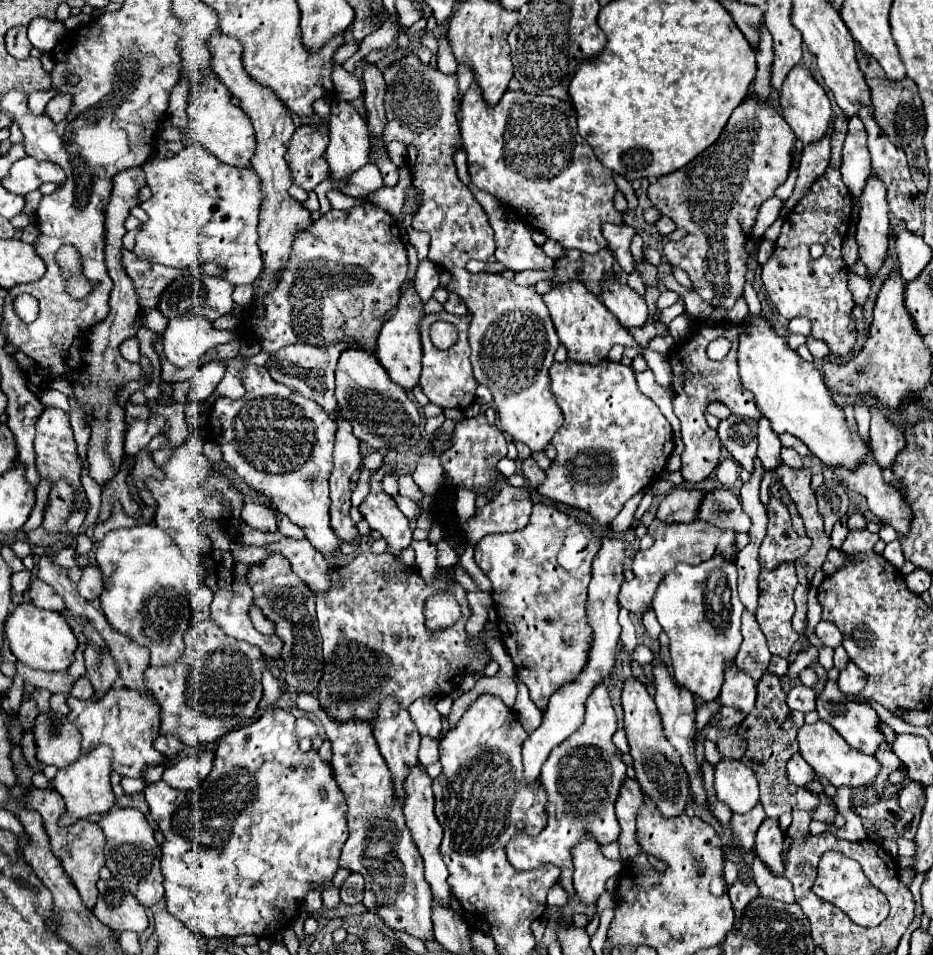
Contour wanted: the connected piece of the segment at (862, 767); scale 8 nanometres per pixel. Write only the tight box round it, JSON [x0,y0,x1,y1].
[797,720,881,788]

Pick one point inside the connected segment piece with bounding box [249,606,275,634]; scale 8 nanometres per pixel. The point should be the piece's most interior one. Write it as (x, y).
(262, 624)

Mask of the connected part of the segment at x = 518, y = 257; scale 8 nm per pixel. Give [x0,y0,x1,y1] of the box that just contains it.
[469,184,553,272]

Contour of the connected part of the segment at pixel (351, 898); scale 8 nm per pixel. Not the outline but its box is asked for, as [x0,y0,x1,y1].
[341,874,363,904]

